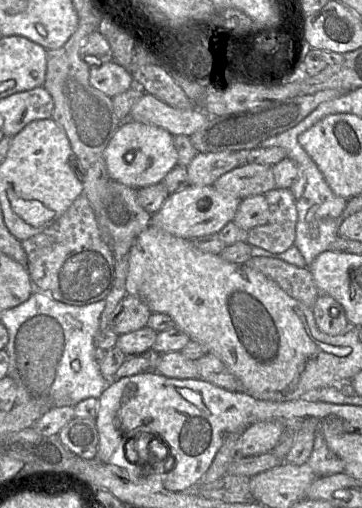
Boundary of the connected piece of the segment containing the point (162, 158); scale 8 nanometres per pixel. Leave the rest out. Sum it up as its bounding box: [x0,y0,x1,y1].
[104,120,178,189]

